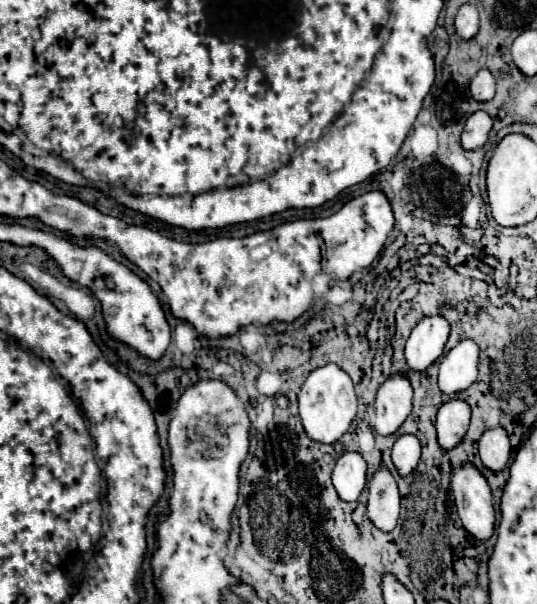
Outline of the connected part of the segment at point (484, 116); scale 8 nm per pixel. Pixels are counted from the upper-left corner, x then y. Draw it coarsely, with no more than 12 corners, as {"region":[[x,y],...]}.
{"region":[[484,111],[468,117],[462,131],[464,149],[480,149],[488,141],[492,117]]}

